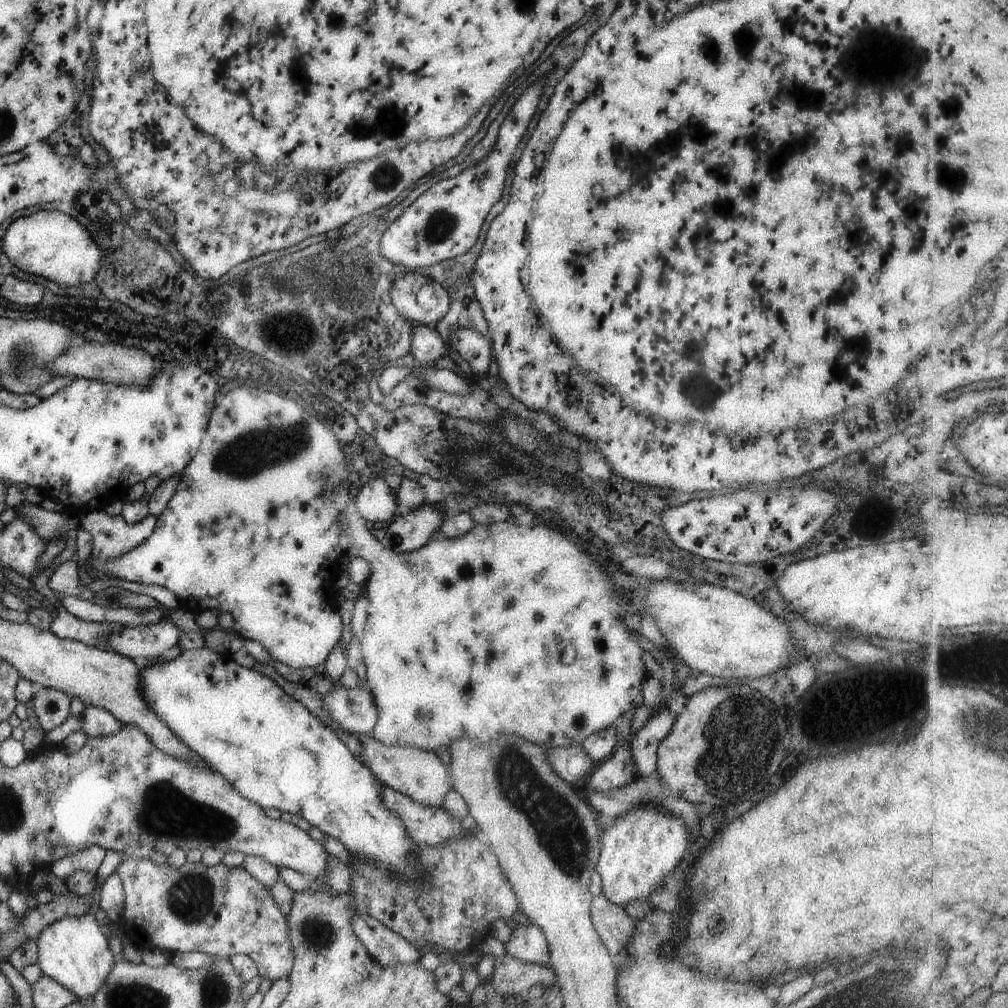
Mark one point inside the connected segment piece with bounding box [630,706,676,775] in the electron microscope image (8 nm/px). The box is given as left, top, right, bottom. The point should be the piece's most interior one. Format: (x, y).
(644, 741)

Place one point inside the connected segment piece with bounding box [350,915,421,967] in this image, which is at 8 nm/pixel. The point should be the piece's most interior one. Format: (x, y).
(382, 945)

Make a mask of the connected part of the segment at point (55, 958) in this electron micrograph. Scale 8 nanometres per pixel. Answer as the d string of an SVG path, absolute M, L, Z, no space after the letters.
M93 913L81 916L64 916L47 925L35 936L36 963L43 975L70 990L77 1000L86 1003L99 988L107 973L115 964L107 938L102 933Z

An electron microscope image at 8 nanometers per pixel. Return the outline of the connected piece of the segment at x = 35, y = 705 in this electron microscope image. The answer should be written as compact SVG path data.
M36 688L32 696L31 708L37 717L37 723L44 732L56 728L70 716L70 702L71 700L59 690Z

